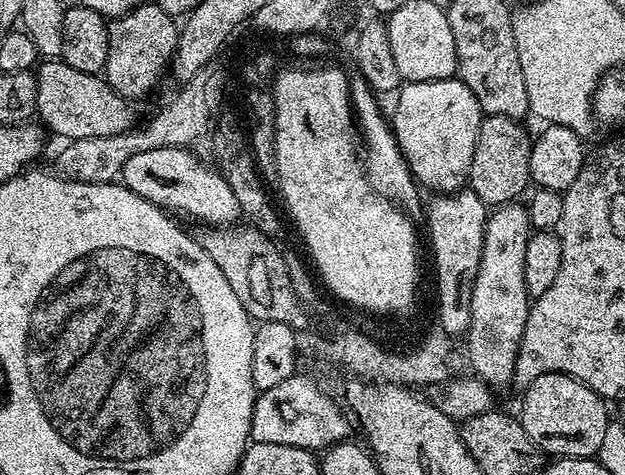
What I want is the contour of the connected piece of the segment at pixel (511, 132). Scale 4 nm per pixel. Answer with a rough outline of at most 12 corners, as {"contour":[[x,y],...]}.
{"contour":[[481,119],[467,186],[500,208],[530,189],[533,138]]}

